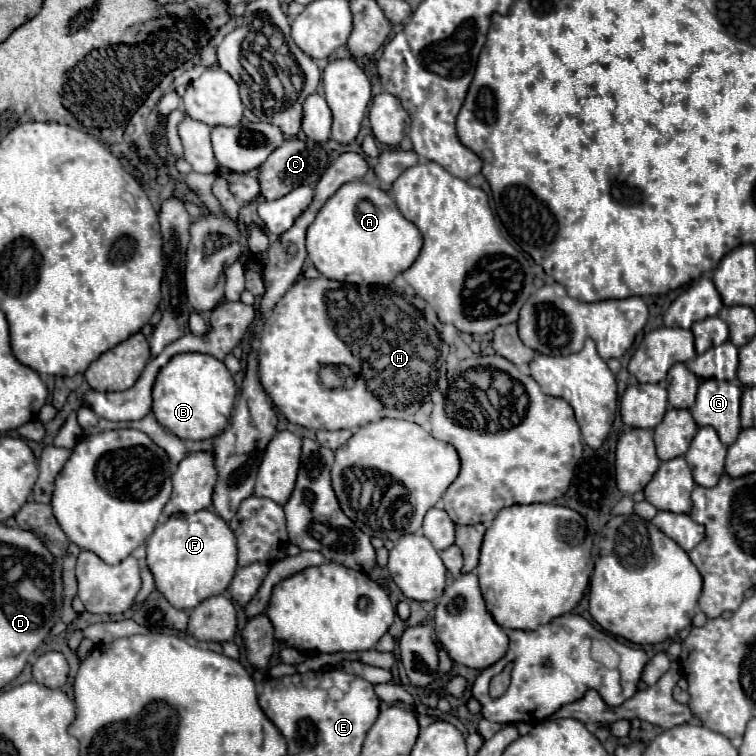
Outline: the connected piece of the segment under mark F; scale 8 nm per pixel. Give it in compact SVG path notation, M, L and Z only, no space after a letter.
M203 509L197 513L177 513L171 515L169 519L161 521L153 535L147 539L145 543L147 549L147 557L145 563L149 567L149 571L155 577L155 587L161 595L165 595L165 599L183 611L191 611L195 609L201 601L213 597L213 595L221 595L227 585L231 583L235 569L237 569L237 547L235 547L235 539L233 539L233 531L229 531L229 525L213 511Z

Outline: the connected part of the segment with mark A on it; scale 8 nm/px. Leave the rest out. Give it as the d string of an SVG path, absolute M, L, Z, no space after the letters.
M351 181L339 187L339 191L321 207L315 221L307 229L307 253L317 271L327 279L355 285L389 285L395 275L413 265L421 251L421 241L421 233L399 213L389 193L363 181Z

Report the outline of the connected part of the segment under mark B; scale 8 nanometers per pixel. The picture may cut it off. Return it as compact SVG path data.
M201 353L175 355L157 375L153 385L153 415L179 439L201 441L219 435L231 417L237 387L227 367Z

